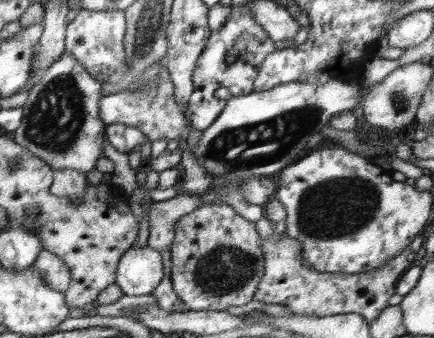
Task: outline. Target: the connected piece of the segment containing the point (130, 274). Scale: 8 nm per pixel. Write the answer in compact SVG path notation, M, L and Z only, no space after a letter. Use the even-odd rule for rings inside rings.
M135 245L122 253L116 269L116 283L127 295L151 294L163 279L161 252L153 246Z

